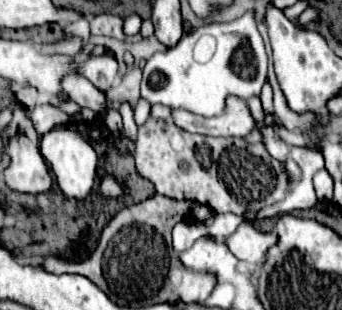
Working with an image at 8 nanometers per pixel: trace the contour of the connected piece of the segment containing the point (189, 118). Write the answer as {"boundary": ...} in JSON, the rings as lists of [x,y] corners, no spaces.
{"boundary":[[[227,98],[227,110],[219,118],[203,118],[187,110],[173,110],[173,120],[187,132],[207,136],[239,136],[245,138],[259,128],[247,102],[243,98]]]}

